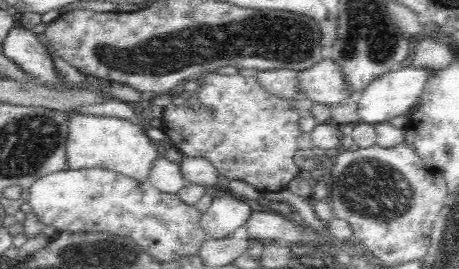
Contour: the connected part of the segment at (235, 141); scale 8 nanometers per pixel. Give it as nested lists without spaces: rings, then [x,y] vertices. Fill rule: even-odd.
[[[206,73],[197,89],[199,104],[185,108],[169,104],[163,115],[162,130],[167,136],[169,145],[177,147],[184,156],[195,159],[207,159],[223,177],[241,179],[261,191],[278,192],[288,189],[289,183],[300,173],[294,162],[295,153],[300,149],[298,142],[302,132],[299,130],[299,114],[291,110],[287,100],[269,94],[258,82],[256,76],[242,76],[241,74],[220,75]]]

